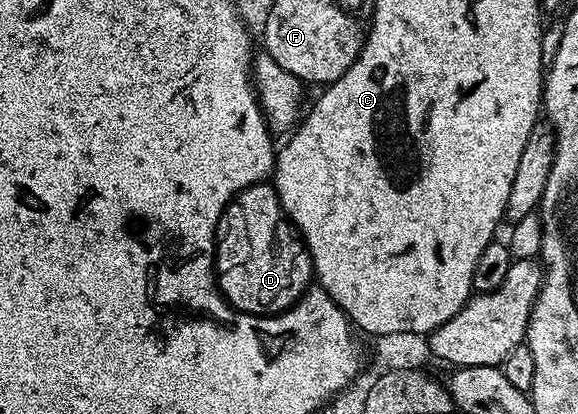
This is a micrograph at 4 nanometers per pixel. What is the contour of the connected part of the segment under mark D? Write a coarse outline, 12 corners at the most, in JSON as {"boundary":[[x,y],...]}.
{"boundary":[[272,184],[236,194],[213,269],[236,311],[279,314],[314,276]]}

